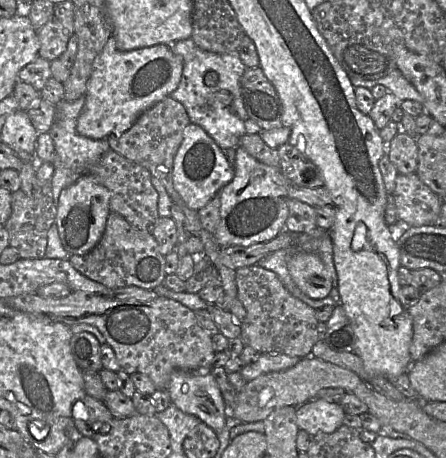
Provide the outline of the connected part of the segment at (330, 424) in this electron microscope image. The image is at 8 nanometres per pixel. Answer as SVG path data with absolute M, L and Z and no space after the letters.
M312 399L296 409L296 419L299 429L306 431L312 437L319 433L332 433L341 425L346 413L339 403L323 399Z

